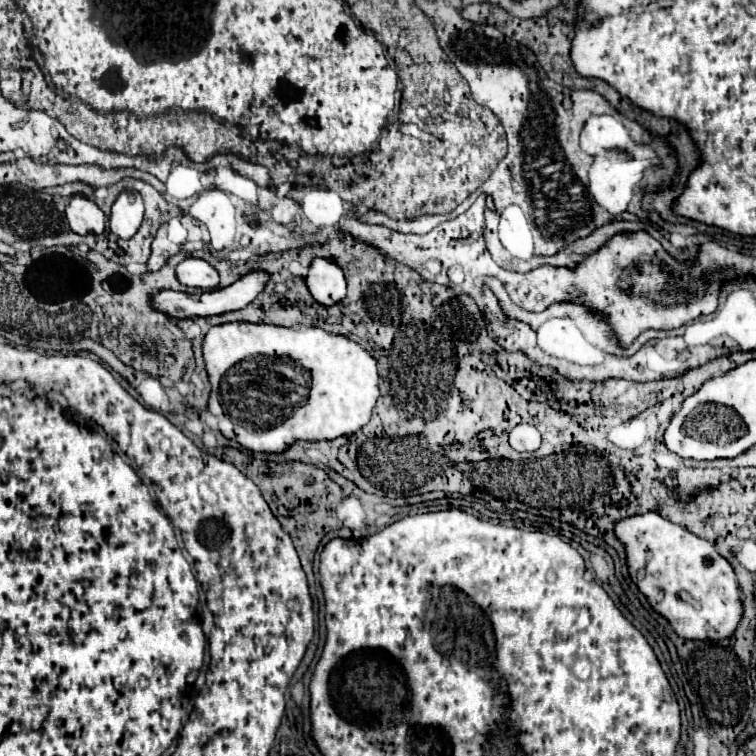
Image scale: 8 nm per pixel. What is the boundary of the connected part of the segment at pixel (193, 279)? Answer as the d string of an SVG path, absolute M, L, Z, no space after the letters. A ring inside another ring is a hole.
M184 259L176 267L176 279L186 287L212 291L218 287L218 271L204 259Z

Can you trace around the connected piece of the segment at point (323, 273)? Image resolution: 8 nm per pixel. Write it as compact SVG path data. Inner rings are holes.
M314 259L306 277L306 285L316 303L330 307L346 297L344 271L332 259Z

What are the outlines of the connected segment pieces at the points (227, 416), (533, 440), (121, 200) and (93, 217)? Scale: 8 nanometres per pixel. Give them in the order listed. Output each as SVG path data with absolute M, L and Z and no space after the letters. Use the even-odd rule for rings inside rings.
M224 323L212 327L206 333L202 353L212 385L208 411L218 419L218 429L226 439L236 441L250 451L282 453L296 441L330 441L354 433L368 423L372 409L380 397L376 359L348 337L332 335L318 327ZM236 363L244 363L244 371L248 371L252 379L260 379L260 387L256 387L256 383L244 383L244 371L232 371ZM298 365L302 371L310 373L310 381L302 385L302 379L298 379Z
M516 425L512 429L512 441L510 447L516 451L536 451L540 447L540 433L532 425Z
M136 191L122 193L114 205L110 215L110 231L120 239L130 239L138 233L144 219L144 205Z
M74 195L66 207L66 217L70 229L78 235L100 235L106 229L106 215L96 203L82 195Z

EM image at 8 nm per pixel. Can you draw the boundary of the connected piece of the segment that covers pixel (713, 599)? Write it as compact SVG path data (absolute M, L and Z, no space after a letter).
M644 513L644 515L636 515L630 519L618 521L616 535L626 545L630 575L636 581L638 589L648 597L654 611L658 611L660 615L664 615L670 621L672 629L682 639L706 641L706 639L732 637L732 633L736 631L736 627L744 615L742 591L738 587L732 565L706 539L692 535L684 527L660 517L658 513Z

